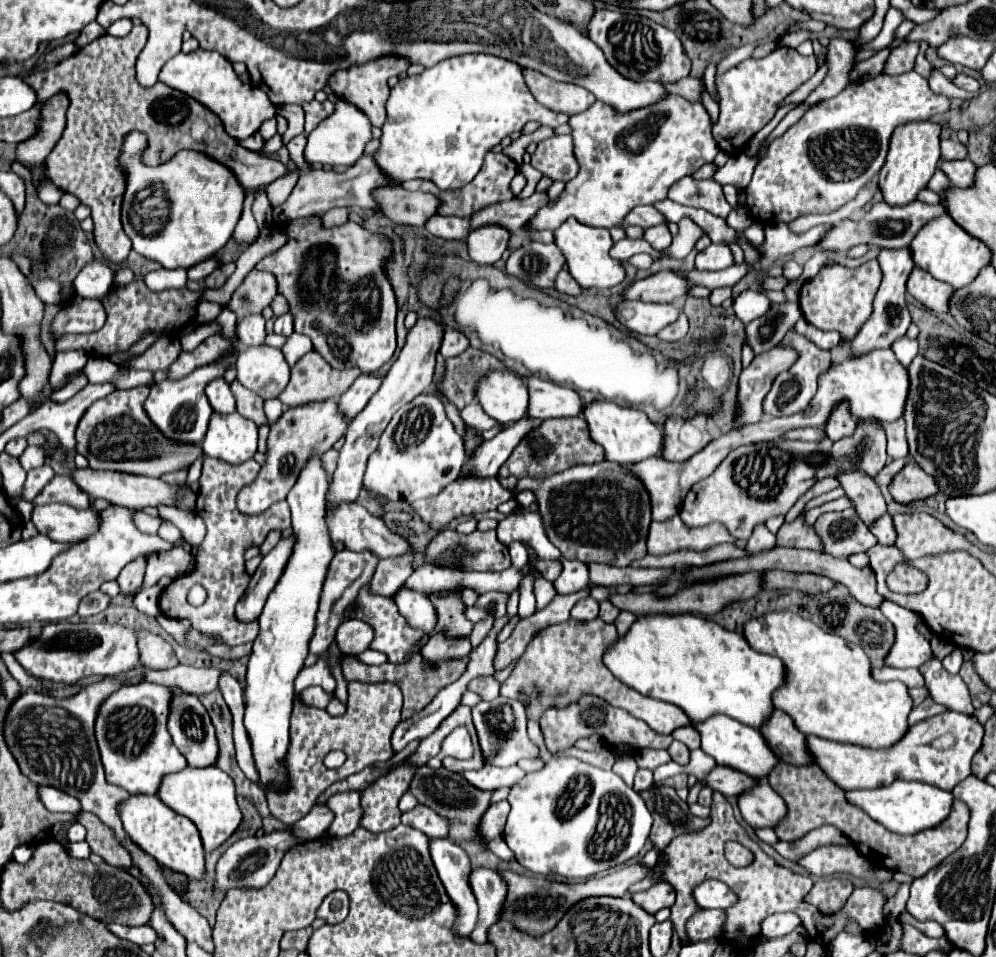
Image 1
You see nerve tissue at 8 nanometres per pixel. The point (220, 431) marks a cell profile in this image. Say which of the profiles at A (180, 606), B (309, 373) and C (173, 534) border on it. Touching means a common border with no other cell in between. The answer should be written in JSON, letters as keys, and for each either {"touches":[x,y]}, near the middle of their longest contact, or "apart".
{"A":{"touches":[227,461]},"B":"apart","C":"apart"}

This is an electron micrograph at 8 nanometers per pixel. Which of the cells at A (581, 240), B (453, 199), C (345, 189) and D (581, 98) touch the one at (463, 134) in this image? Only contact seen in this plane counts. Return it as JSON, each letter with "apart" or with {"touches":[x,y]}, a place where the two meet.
{"A":"apart","B":{"touches":[449,189]},"C":{"touches":[380,170]},"D":{"touches":[536,99]}}

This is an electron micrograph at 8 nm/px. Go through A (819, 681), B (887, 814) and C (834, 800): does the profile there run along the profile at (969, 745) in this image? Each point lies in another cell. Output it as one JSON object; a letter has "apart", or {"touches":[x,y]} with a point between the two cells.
{"A":{"touches":[859,745]},"B":{"touches":[904,781]},"C":{"touches":[829,778]}}

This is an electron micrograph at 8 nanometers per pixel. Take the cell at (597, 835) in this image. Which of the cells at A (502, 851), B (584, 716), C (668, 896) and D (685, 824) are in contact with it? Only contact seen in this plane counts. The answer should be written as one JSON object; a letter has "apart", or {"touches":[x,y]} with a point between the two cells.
{"A":{"touches":[510,848]},"B":{"touches":[544,738]},"C":"apart","D":{"touches":[648,811]}}

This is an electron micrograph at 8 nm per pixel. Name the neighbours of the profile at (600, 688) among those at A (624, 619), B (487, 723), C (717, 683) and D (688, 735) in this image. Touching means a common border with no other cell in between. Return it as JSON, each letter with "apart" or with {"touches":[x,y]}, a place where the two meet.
{"A":{"touches":[616,630]},"B":{"touches":[508,697]},"C":{"touches":[636,689]},"D":{"touches":[680,727]}}

